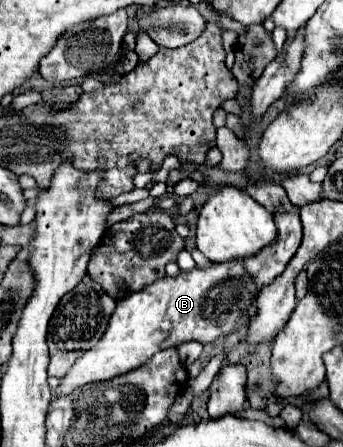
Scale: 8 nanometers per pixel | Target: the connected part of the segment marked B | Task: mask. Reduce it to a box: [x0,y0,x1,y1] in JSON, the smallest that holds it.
[53,264,255,398]

